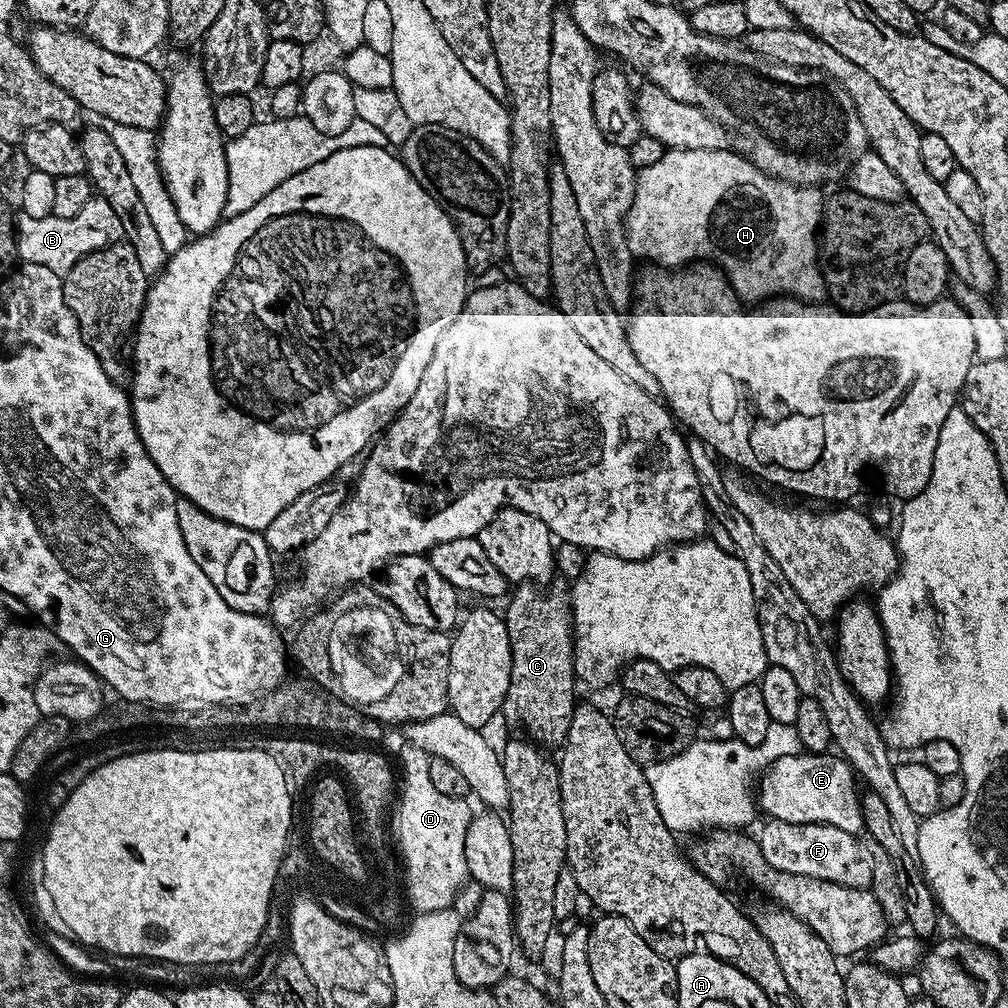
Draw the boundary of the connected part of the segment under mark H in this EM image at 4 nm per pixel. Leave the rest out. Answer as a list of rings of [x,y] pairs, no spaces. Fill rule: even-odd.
[[[668,150],[659,162],[654,162],[654,166],[639,169],[636,193],[626,221],[628,245],[633,257],[649,256],[653,265],[676,270],[696,261],[715,261],[716,244],[720,244],[728,282],[741,301],[754,304],[780,295],[805,303],[825,301],[827,288],[818,259],[818,233],[822,228],[825,201],[825,197],[820,196],[821,189],[789,184],[777,176],[767,176],[748,163],[743,155],[728,151]]]

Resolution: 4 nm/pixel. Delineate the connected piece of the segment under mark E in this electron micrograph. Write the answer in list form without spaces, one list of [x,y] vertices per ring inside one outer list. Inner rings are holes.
[[[801,750],[797,756],[778,758],[768,767],[758,780],[758,808],[765,817],[791,824],[829,824],[838,830],[846,830],[853,834],[865,831],[864,818],[860,809],[861,793],[856,792],[858,777],[848,761],[839,754],[823,752],[806,752]]]

